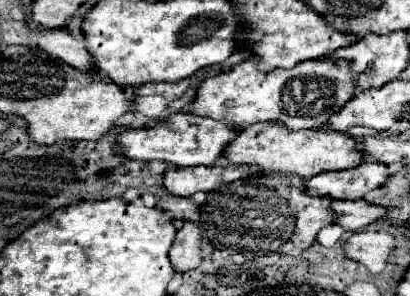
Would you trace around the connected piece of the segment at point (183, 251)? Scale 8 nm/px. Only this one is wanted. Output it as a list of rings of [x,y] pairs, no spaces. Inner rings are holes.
[[[184,222],[184,226],[178,230],[176,240],[172,242],[172,248],[168,252],[172,266],[178,274],[184,274],[186,270],[194,270],[200,262],[200,228],[192,222]]]

